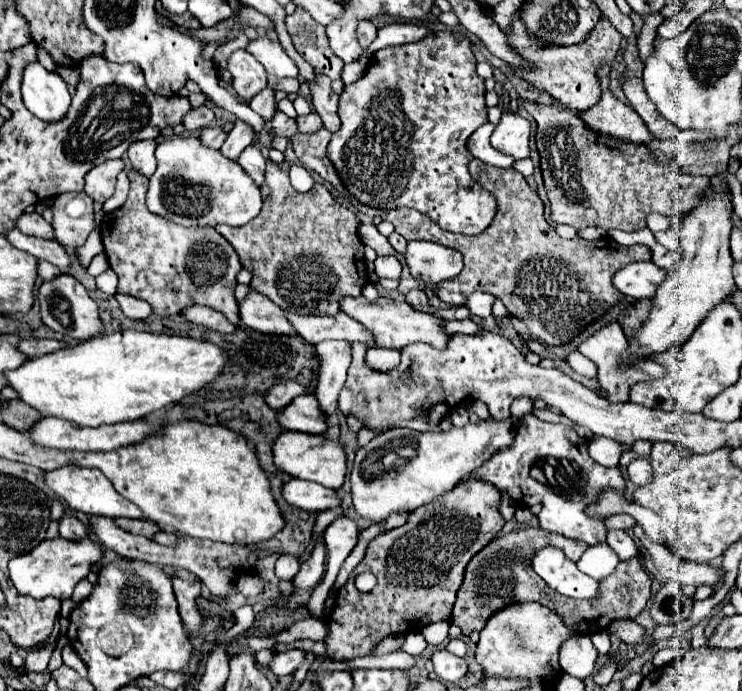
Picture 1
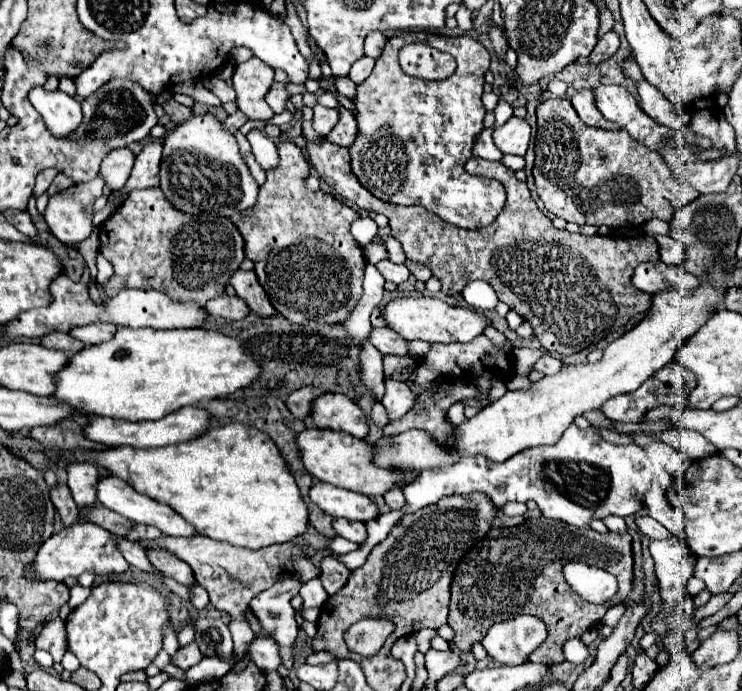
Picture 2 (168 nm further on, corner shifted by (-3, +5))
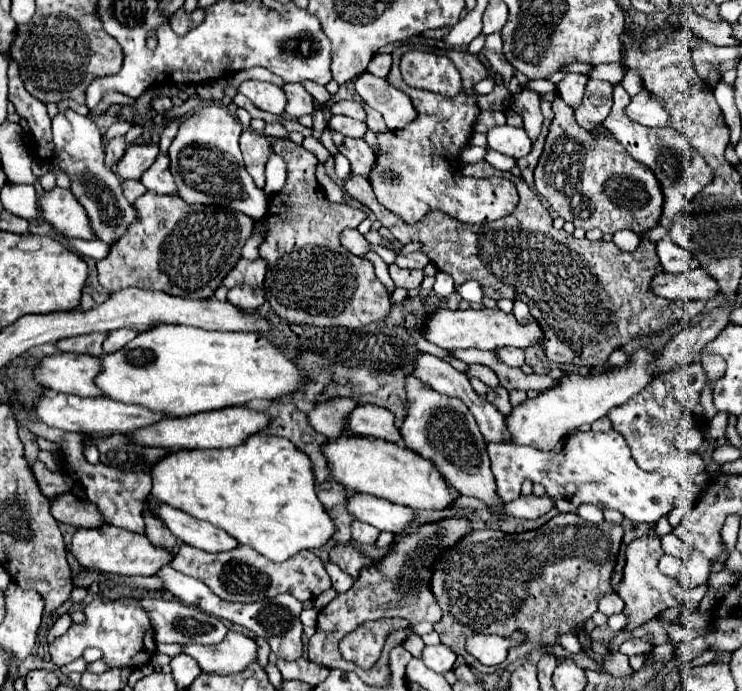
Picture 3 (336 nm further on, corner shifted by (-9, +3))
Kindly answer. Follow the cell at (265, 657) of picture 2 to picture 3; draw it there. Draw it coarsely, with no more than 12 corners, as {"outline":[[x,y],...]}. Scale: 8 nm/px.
{"outline":[[229,631],[217,645],[183,645],[205,673],[239,673],[257,645]]}

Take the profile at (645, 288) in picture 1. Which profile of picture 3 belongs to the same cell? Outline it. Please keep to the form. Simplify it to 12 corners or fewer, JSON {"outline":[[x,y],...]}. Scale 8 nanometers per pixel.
{"outline":[[699,269],[659,273],[653,293],[665,299],[719,295],[717,281]]}

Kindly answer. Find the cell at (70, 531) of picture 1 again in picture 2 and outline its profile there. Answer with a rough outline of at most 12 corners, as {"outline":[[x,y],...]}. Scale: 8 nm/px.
{"outline":[[65,483],[51,489],[53,505],[65,527],[75,525],[79,507]]}

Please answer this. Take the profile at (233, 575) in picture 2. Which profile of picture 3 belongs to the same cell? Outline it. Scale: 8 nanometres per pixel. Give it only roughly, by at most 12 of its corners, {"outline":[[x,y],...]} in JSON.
{"outline":[[179,545],[171,567],[217,597],[253,603],[275,589],[301,603],[329,589],[313,551],[273,563],[249,545]]}

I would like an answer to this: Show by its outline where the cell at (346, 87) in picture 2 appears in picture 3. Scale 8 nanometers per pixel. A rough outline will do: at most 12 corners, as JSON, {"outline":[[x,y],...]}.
{"outline":[[361,101],[367,111],[367,127],[375,135],[385,133],[385,123],[379,113],[373,113],[365,101]]}

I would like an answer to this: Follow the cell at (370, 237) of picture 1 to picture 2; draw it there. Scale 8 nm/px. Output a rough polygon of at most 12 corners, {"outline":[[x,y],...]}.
{"outline":[[369,243],[363,247],[365,259],[375,265],[387,259],[387,247]]}

